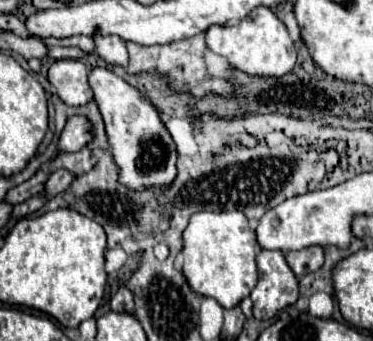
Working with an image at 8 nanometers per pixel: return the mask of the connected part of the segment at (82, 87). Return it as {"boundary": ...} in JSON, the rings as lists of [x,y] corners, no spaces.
{"boundary":[[[61,59],[49,67],[49,83],[57,89],[57,95],[61,97],[61,101],[65,105],[71,105],[71,107],[87,105],[89,101],[93,101],[93,91],[91,91],[91,85],[87,81],[87,75],[89,75],[87,67],[77,59]]]}

